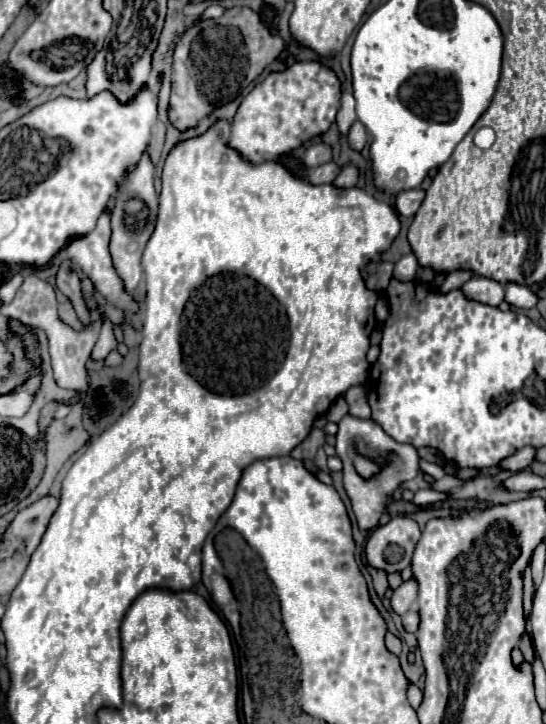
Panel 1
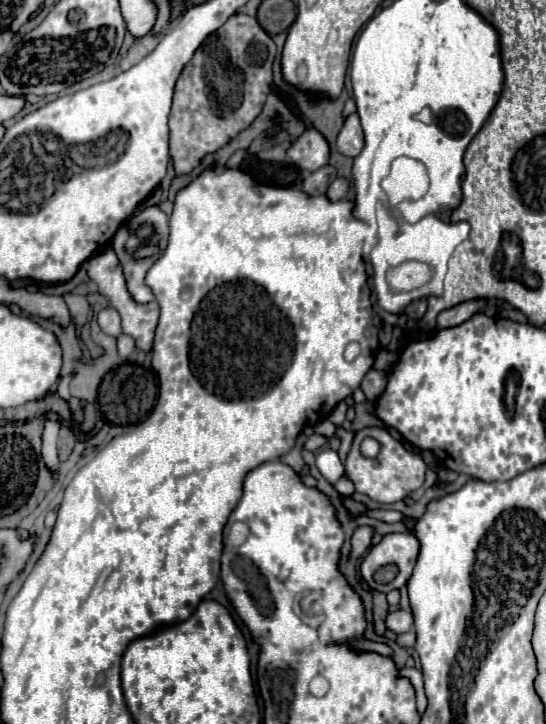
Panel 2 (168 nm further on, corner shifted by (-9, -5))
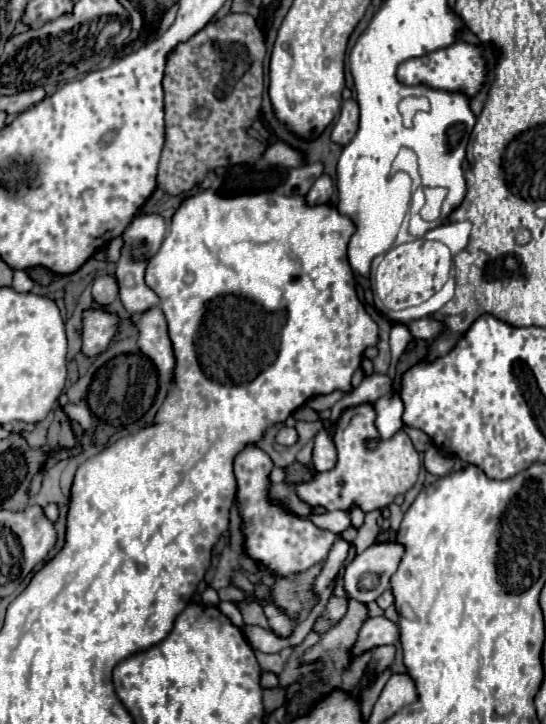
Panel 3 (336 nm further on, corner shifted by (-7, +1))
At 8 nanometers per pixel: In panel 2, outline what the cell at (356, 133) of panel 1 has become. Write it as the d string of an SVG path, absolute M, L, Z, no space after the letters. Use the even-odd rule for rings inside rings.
M350 114L344 122L344 128L342 132L338 134L338 142L336 142L338 150L344 154L344 156L352 156L356 158L360 152L362 152L362 146L364 146L364 134L362 134L362 126L360 126L360 120L358 120L358 114Z

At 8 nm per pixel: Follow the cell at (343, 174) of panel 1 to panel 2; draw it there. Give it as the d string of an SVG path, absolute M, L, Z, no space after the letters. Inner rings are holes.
M336 178L336 180L330 184L330 188L328 188L326 196L328 196L332 202L342 200L342 198L346 198L348 188L350 188L350 182L348 182L346 178Z

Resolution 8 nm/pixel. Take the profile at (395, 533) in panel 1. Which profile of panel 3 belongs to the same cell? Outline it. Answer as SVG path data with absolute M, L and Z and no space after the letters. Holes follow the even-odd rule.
M374 544L358 554L344 570L344 592L348 600L360 604L374 602L384 590L390 588L390 576L396 572L404 546Z

